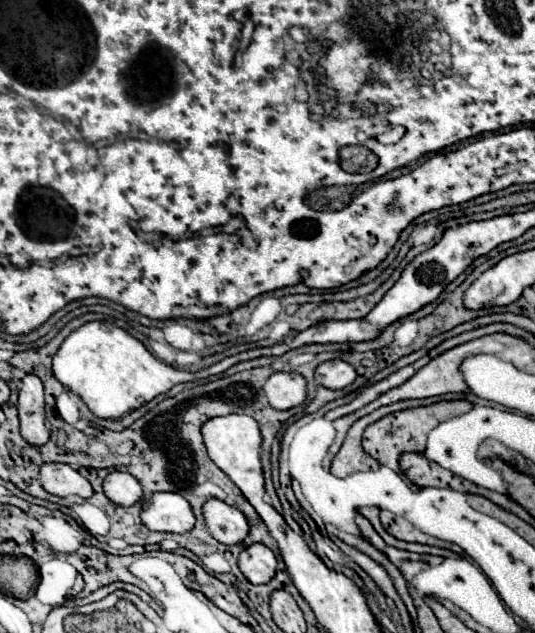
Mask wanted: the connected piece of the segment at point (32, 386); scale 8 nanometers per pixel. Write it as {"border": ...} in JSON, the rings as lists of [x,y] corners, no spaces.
{"border":[[[27,374],[21,380],[17,412],[21,420],[21,436],[33,446],[43,446],[49,440],[49,430],[45,426],[44,387],[33,374]]]}

